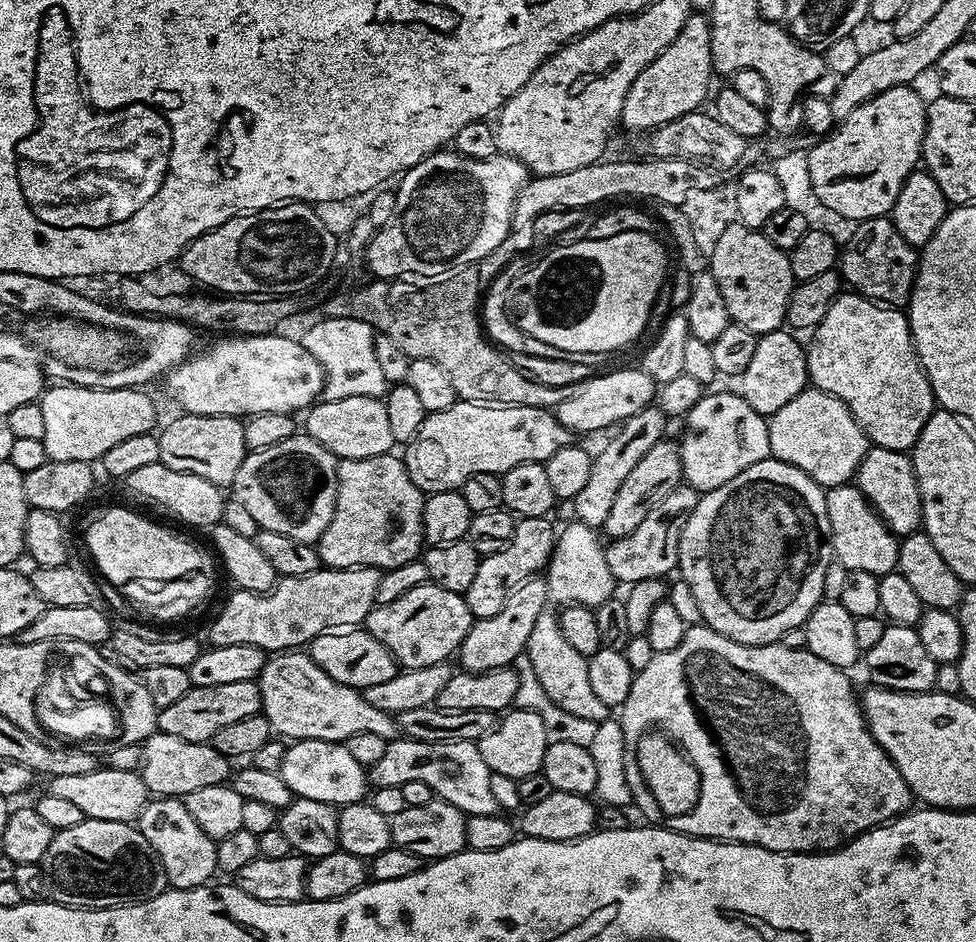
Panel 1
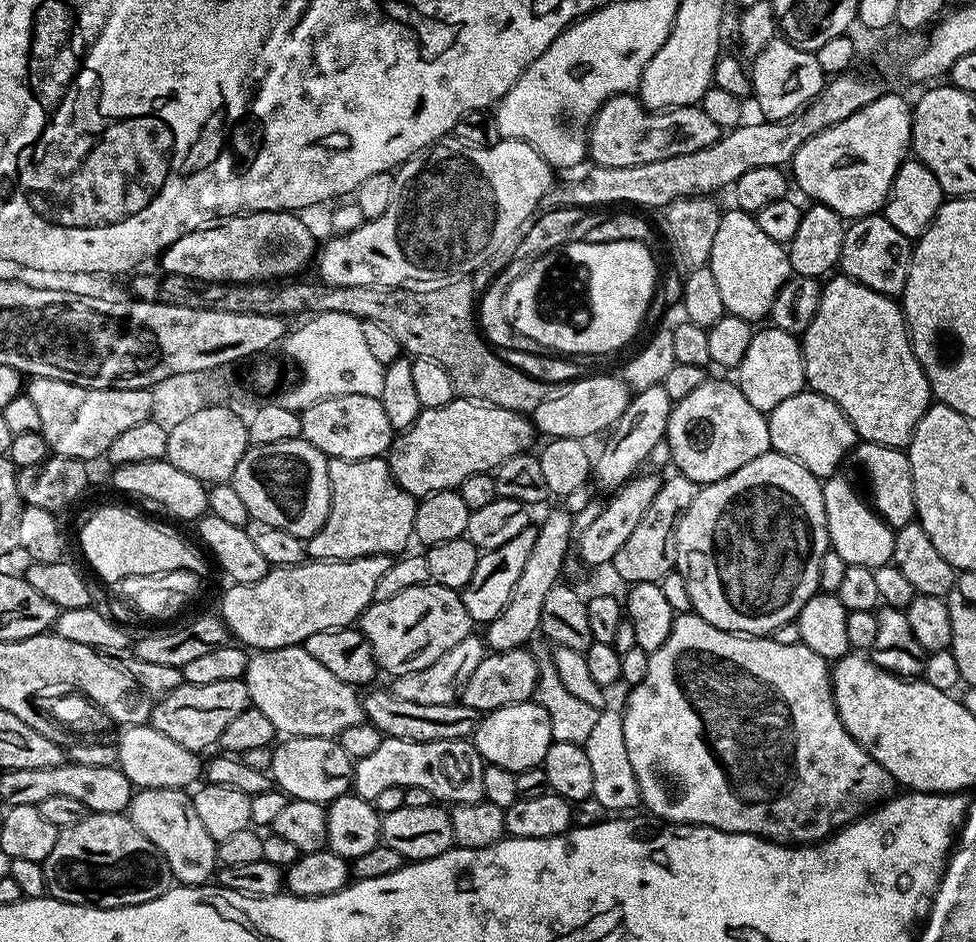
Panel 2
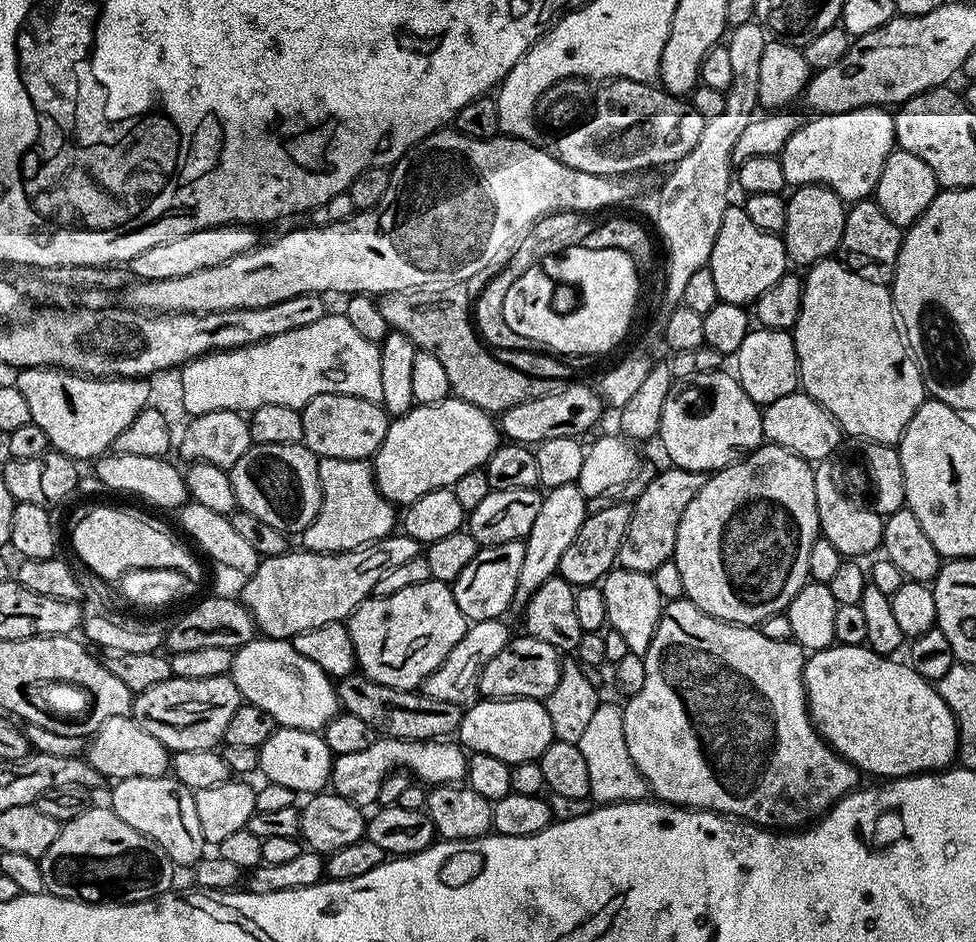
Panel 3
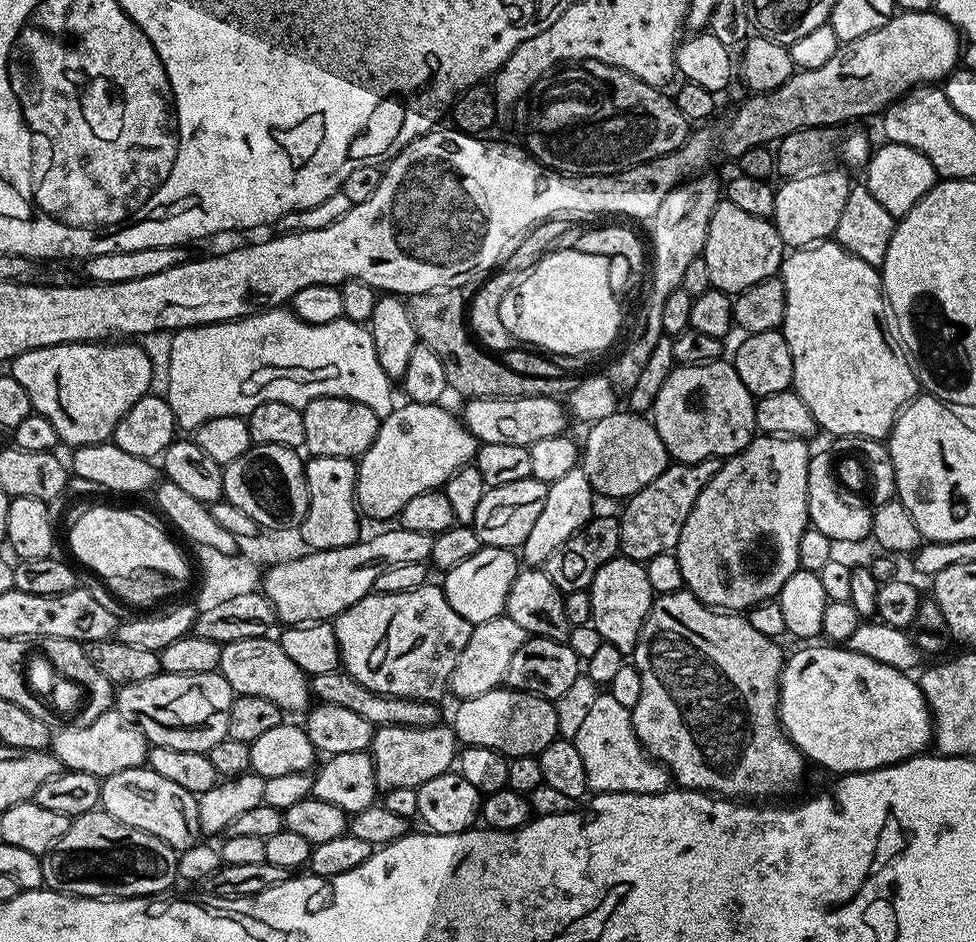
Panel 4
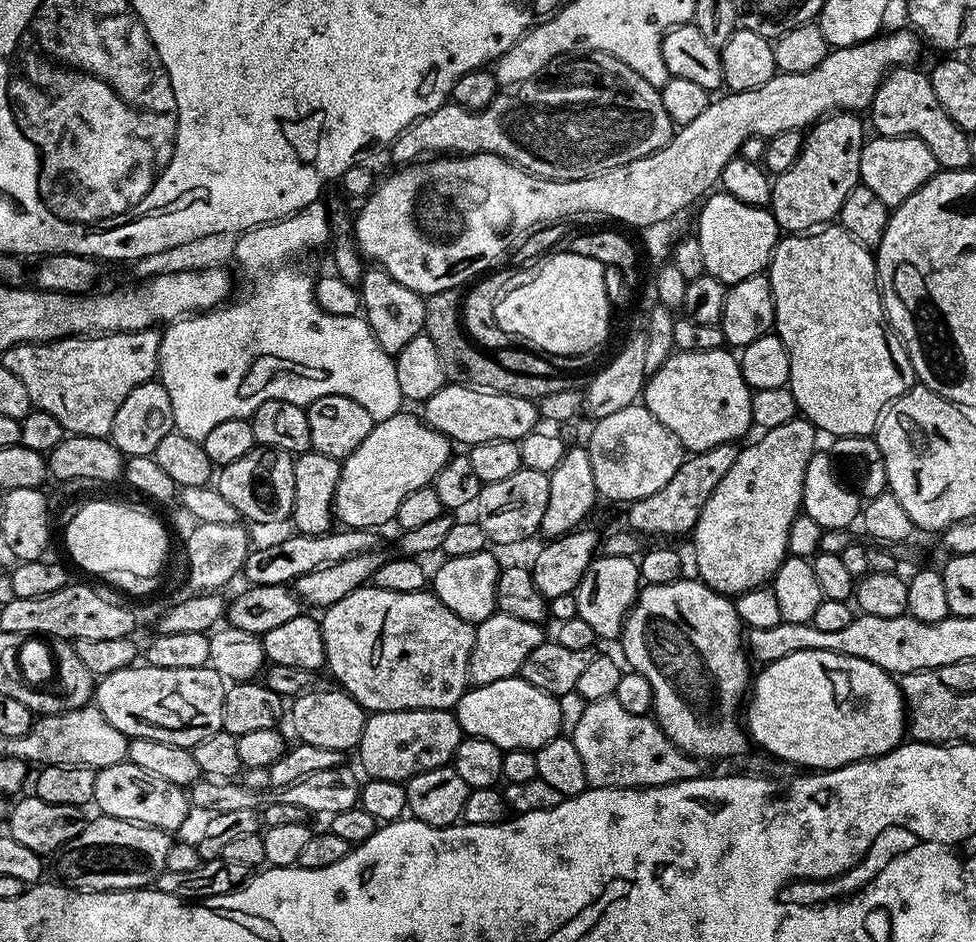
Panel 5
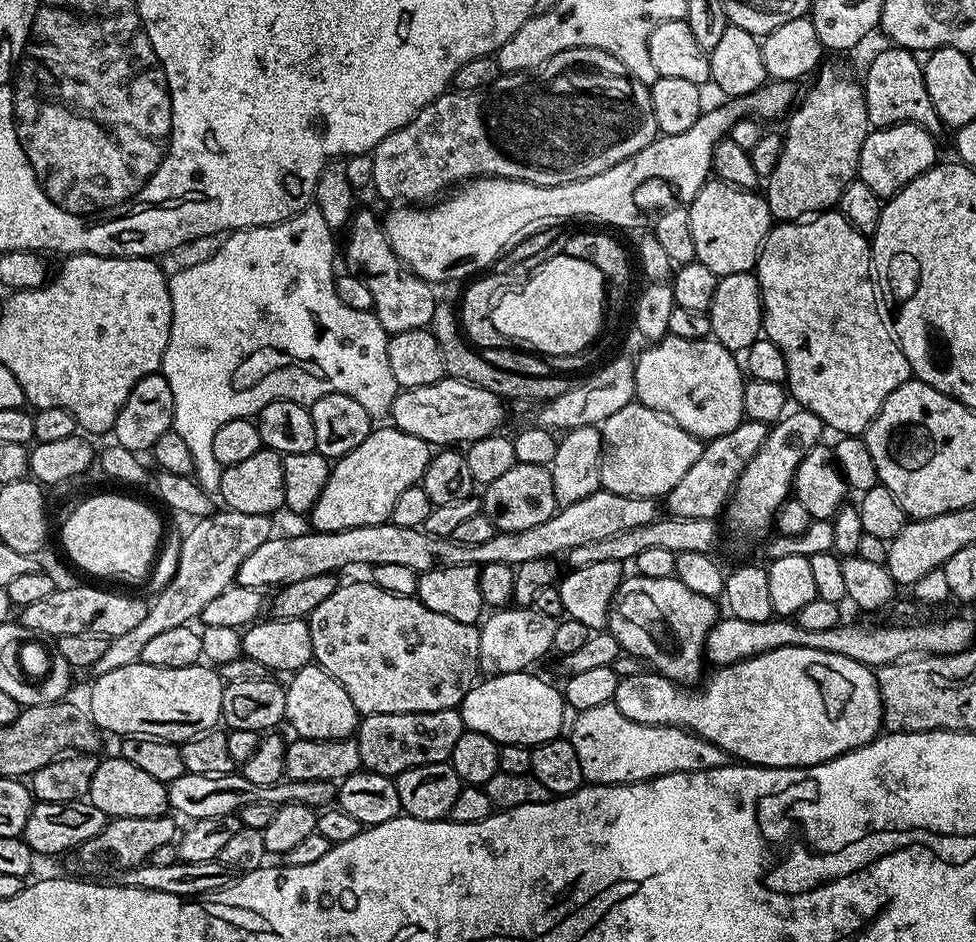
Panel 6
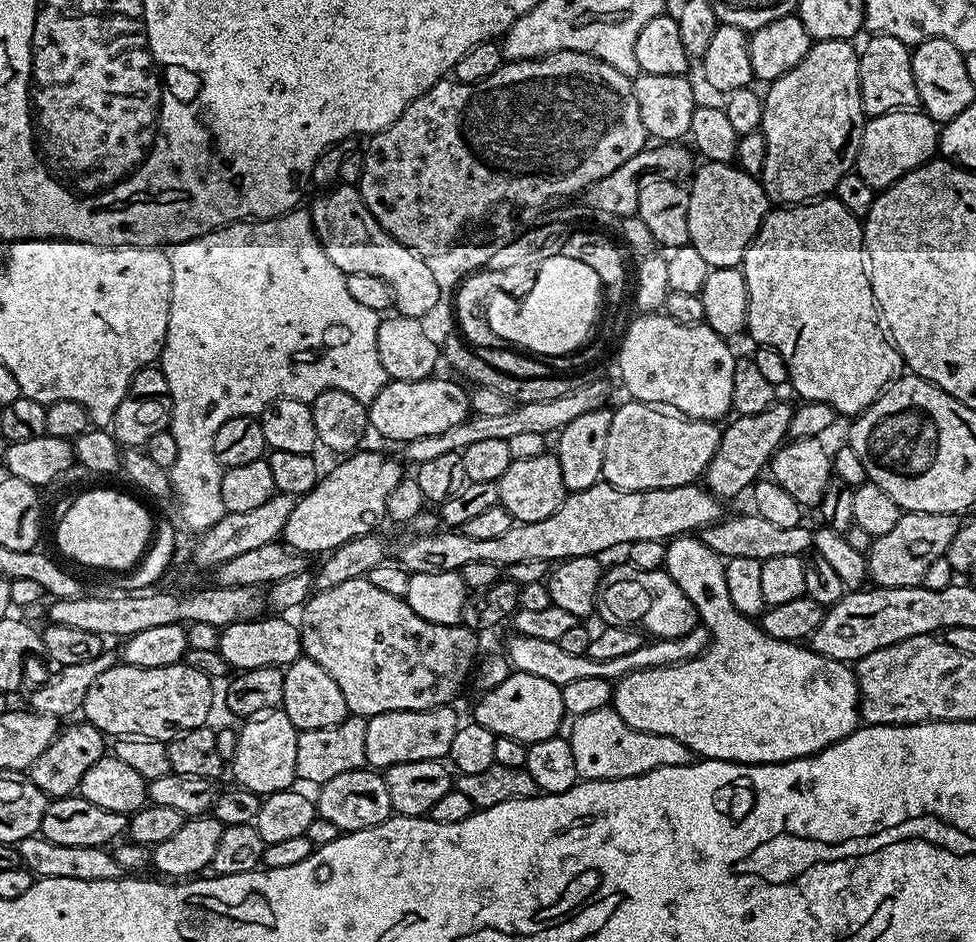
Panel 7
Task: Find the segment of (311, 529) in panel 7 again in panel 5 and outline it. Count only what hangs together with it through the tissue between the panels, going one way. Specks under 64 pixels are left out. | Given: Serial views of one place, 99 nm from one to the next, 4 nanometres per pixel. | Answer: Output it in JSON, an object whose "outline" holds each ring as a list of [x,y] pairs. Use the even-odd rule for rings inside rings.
{"outline":[[[408,410],[394,414],[394,418],[375,421],[366,434],[362,446],[350,453],[340,466],[340,477],[334,494],[334,516],[341,520],[344,528],[370,528],[380,530],[383,524],[391,525],[398,514],[398,506],[414,490],[429,487],[435,481],[438,470],[446,466],[448,459],[454,454],[453,441],[444,436],[437,428],[424,423],[419,415],[411,416]]]}

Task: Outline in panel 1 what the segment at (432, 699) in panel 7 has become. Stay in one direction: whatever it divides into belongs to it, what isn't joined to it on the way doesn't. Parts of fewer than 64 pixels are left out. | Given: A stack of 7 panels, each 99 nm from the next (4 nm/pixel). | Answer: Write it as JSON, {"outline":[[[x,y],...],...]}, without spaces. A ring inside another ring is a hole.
{"outline":[[[429,582],[414,586],[414,590],[394,598],[394,602],[377,604],[364,619],[363,627],[390,650],[401,669],[406,669],[445,663],[448,655],[459,649],[473,623],[472,611],[461,593],[442,590],[442,586]]]}

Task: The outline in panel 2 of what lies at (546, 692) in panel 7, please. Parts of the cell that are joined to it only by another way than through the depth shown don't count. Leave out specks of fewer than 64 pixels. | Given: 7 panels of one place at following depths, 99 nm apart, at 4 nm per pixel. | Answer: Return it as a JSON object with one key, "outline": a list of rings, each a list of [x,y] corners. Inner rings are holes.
{"outline":[[[535,699],[483,713],[470,739],[485,764],[502,766],[502,770],[515,773],[541,767],[546,758],[546,750],[550,750],[554,742],[550,730],[550,714]]]}

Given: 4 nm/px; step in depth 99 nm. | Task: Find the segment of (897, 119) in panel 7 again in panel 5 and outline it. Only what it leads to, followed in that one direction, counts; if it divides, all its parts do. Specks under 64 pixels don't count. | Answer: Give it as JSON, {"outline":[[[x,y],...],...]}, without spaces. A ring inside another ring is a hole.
{"outline":[[[877,136],[865,139],[860,163],[860,183],[874,190],[875,196],[891,210],[906,202],[930,178],[934,178],[938,165],[930,146],[913,136]]]}

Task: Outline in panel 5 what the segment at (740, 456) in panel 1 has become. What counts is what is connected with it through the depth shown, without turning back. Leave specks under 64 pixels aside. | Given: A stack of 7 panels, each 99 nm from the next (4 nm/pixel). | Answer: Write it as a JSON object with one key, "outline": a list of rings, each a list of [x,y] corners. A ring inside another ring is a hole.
{"outline":[[[719,348],[718,350],[698,350],[697,352],[673,351],[672,357],[654,373],[647,377],[642,393],[644,407],[678,438],[678,442],[689,453],[705,452],[714,446],[740,442],[745,439],[748,428],[753,427],[752,415],[750,414],[750,402],[752,401],[753,389],[742,378],[740,361],[731,351]]]}

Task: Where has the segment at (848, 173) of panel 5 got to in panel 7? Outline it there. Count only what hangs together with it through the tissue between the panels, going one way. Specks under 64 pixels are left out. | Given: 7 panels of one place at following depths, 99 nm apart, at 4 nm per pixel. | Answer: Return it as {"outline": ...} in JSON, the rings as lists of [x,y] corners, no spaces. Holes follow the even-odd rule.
{"outline":[[[817,40],[794,70],[767,85],[760,123],[760,133],[766,138],[766,162],[758,179],[773,205],[795,206],[827,197],[835,193],[842,174],[855,169],[866,117],[860,93],[860,52],[854,45],[852,40]]]}

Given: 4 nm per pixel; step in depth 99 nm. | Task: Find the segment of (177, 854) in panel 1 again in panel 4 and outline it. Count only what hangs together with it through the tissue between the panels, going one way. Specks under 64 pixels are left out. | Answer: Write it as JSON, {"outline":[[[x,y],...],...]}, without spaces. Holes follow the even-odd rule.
{"outline":[[[147,766],[118,770],[118,774],[103,777],[100,785],[99,807],[102,811],[118,818],[118,822],[126,822],[126,826],[134,826],[134,830],[162,838],[177,853],[194,847],[201,839],[196,801],[197,797],[190,790],[182,790],[182,786],[162,778],[162,774],[154,774]]]}

